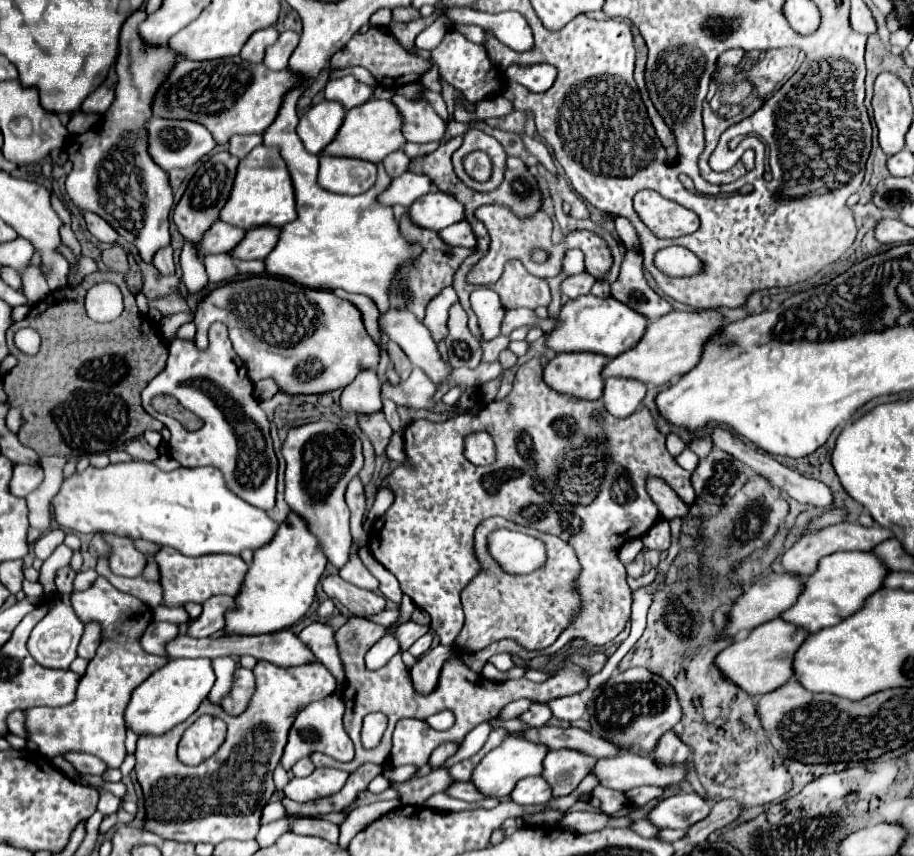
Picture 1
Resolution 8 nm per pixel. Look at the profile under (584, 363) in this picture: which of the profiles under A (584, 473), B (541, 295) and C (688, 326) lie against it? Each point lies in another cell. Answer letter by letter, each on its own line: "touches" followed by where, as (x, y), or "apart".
A: touches (563, 393)
B: apart
C: touches (602, 368)

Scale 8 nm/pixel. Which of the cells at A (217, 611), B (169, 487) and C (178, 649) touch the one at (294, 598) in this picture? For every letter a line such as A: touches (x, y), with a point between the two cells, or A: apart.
A: touches (224, 614)
B: touches (269, 541)
C: touches (258, 634)

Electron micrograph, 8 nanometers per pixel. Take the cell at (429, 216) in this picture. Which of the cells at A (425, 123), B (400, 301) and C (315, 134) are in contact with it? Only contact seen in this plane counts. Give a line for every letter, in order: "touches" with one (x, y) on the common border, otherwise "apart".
A: apart
B: touches (419, 225)
C: apart

